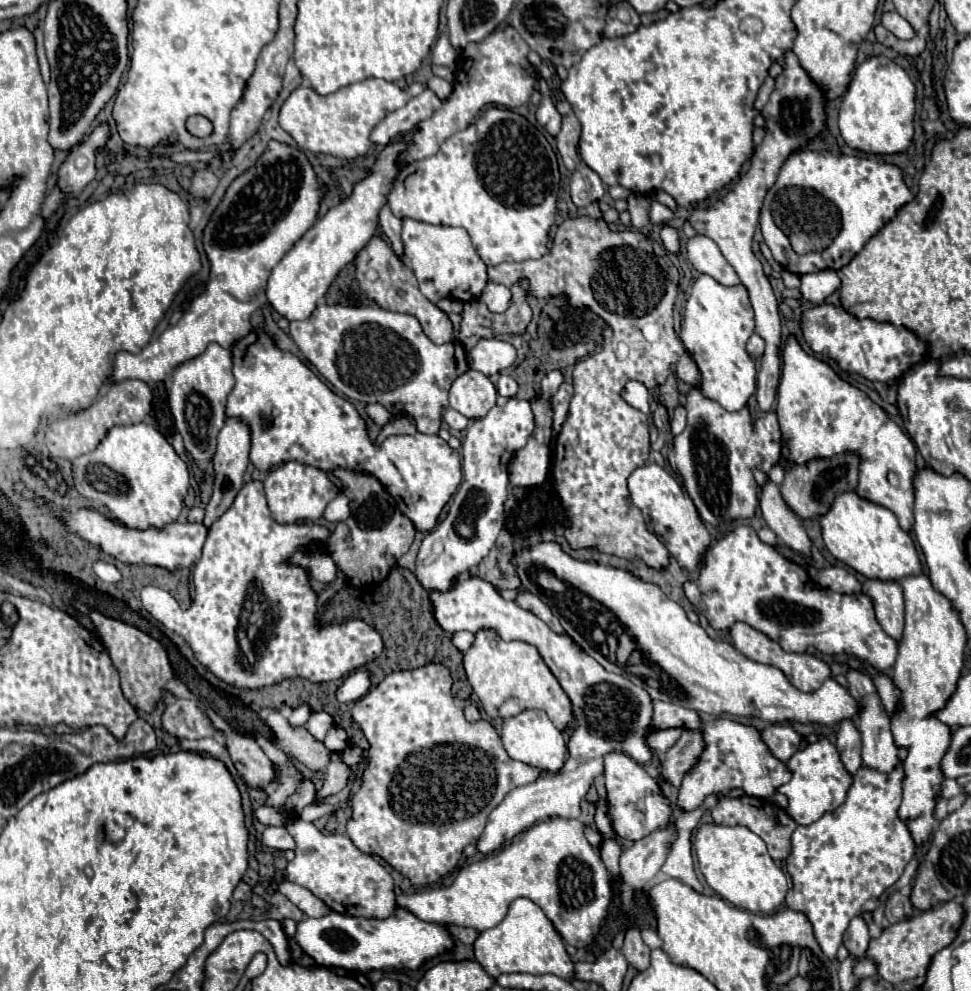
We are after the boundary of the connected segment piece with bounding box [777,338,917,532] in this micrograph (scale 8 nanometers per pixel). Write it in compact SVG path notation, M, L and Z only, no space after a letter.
M795 338L783 346L783 370L779 384L777 416L793 462L809 462L817 456L833 456L855 450L861 456L859 496L889 508L905 532L913 526L913 486L915 444L913 440L861 390L843 382L833 368L809 356Z

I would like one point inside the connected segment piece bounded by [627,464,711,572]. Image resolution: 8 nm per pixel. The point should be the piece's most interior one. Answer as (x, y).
(671, 515)

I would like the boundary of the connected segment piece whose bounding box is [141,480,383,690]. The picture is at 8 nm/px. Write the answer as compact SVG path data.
M251 480L243 484L233 506L209 528L203 556L195 564L193 580L197 596L189 610L182 610L171 594L157 586L145 586L141 590L143 608L165 628L179 634L195 652L195 658L207 666L217 678L237 688L263 688L277 684L285 678L303 676L311 682L329 682L347 676L349 672L363 668L383 652L381 634L361 620L347 620L343 624L331 624L327 628L317 626L315 618L315 592L309 584L309 576L299 566L289 566L285 560L297 550L309 544L317 544L325 550L329 530L317 524L277 524L267 508L263 484Z

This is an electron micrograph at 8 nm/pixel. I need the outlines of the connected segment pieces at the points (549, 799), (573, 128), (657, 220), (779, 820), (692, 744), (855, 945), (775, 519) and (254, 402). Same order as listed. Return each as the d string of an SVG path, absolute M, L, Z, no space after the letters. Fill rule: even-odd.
M457 578L449 590L439 592L431 590L429 600L433 600L433 616L437 624L445 632L479 632L479 630L495 630L501 640L521 640L533 644L549 670L559 680L561 688L573 702L577 728L569 740L569 758L559 772L549 772L539 776L535 782L511 790L505 800L489 814L485 830L481 832L475 848L481 854L491 854L503 846L503 842L515 838L519 832L527 830L535 822L545 818L579 818L581 816L581 800L585 798L593 780L603 774L603 756L607 752L625 752L637 764L649 764L651 754L655 754L647 746L647 738L643 736L645 728L651 724L651 696L629 682L623 676L607 672L597 660L577 648L569 636L555 634L543 620L539 620L533 612L523 610L515 600L505 600L499 590L479 578Z
M557 102L557 110L563 114L563 126L561 132L557 134L557 150L563 158L563 164L567 170L575 170L575 166L581 162L579 152L577 152L577 144L579 144L579 136L581 136L581 124L577 120L577 116L571 112L569 104Z
M653 200L651 208L649 208L649 220L651 220L651 224L659 224L659 226L669 224L673 220L673 212L667 206L663 206L657 200Z
M723 796L717 800L717 804L713 806L711 810L713 814L713 820L717 824L727 824L727 826L735 826L735 824L741 824L741 826L747 826L751 832L755 832L757 836L761 836L769 848L769 854L775 862L781 862L785 860L785 856L789 856L791 852L791 834L793 830L797 828L797 822L783 810L779 808L777 804L773 802L765 802L761 798L751 798L751 796L739 796L739 798L729 798L729 796Z
M685 730L681 734L681 738L673 744L673 748L669 748L669 752L665 754L661 776L665 780L669 780L675 788L679 788L683 774L689 772L695 766L695 762L699 760L703 746L705 744L703 744L701 732Z
M855 916L851 922L849 922L849 928L845 930L843 934L843 944L849 948L849 952L853 956L863 956L867 946L869 946L869 932L867 932L867 924L861 916Z
M767 482L761 488L759 502L761 502L763 518L765 518L767 526L777 534L779 542L783 542L785 546L803 554L805 558L811 558L811 538L807 536L799 518L785 504L785 500L779 492L779 486L775 486L773 482Z
M257 310L251 316L253 330L233 344L233 374L235 374L235 386L227 398L225 414L227 418L239 418L249 426L251 432L251 450L249 460L255 464L257 470L271 470L273 466L289 460L299 460L301 464L309 464L321 470L331 468L345 468L353 472L363 472L375 476L383 488L389 492L389 496L397 502L401 512L413 522L413 526L419 532L431 532L437 524L437 518L443 510L443 506L451 500L451 496L457 492L461 484L461 458L459 452L453 450L443 438L427 436L423 432L417 432L413 436L389 436L383 440L381 446L377 446L369 434L367 424L359 416L357 408L347 402L347 398L335 394L315 372L311 372L295 354L283 352L277 348L273 338L265 332L265 318L263 312Z

